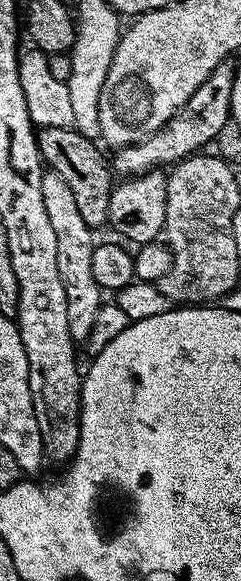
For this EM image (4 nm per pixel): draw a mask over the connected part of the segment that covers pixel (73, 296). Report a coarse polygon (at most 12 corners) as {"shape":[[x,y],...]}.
{"shape":[[59,173],[41,203],[57,243],[71,339],[86,342],[101,304],[93,233]]}

